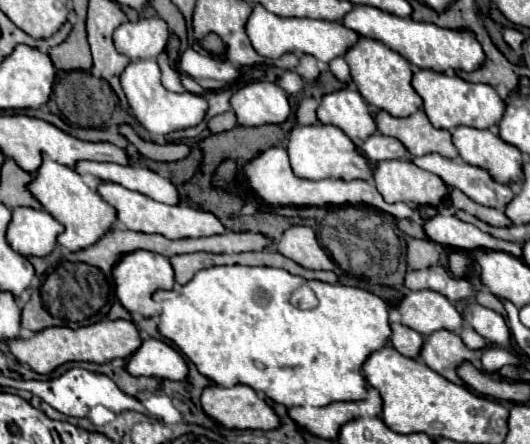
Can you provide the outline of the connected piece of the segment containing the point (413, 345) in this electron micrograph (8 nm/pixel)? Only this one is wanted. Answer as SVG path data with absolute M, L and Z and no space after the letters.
M392 324L390 342L402 356L412 358L412 360L420 360L420 350L422 350L424 338L418 332L414 332L412 328L402 326L402 324Z

